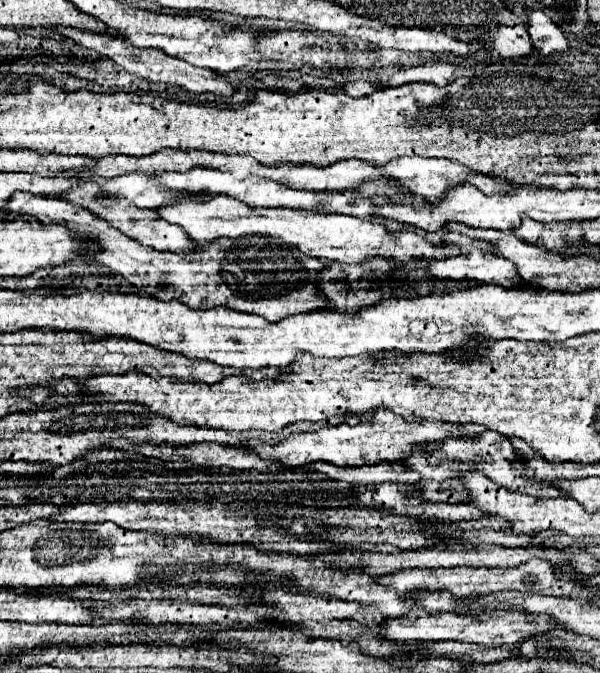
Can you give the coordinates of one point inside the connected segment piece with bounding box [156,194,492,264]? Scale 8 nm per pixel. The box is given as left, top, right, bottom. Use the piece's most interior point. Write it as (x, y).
(332, 236)

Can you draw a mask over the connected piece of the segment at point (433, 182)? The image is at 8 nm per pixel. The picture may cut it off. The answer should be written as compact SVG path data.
M414 156L414 158L394 158L394 162L382 166L382 168L380 168L380 176L378 176L374 182L366 182L366 184L360 186L360 194L362 194L364 198L392 196L392 194L396 192L396 188L392 188L392 186L388 184L388 180L398 180L402 190L410 190L412 194L420 194L420 196L424 196L424 198L430 200L430 202L442 200L442 198L446 196L446 190L450 190L450 186L458 186L458 184L462 184L462 182L474 184L474 186L480 188L484 194L496 194L496 192L510 190L510 184L506 184L506 182L496 182L494 178L484 176L484 174L476 174L476 172L468 170L466 166L456 164L456 162L452 162L452 160Z

